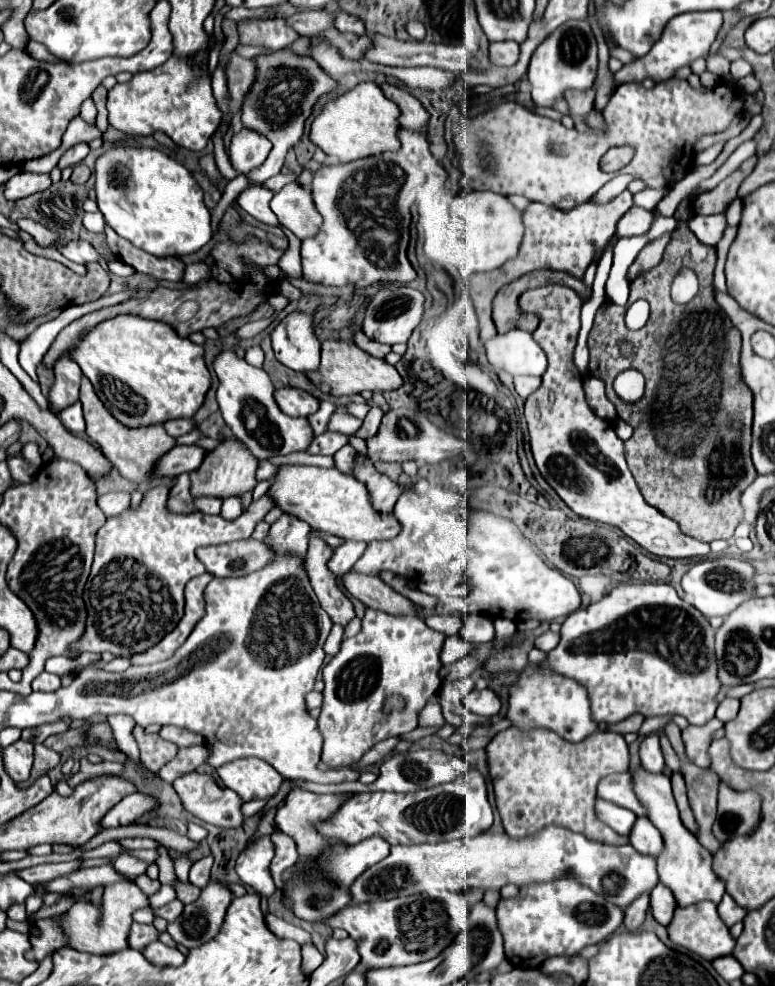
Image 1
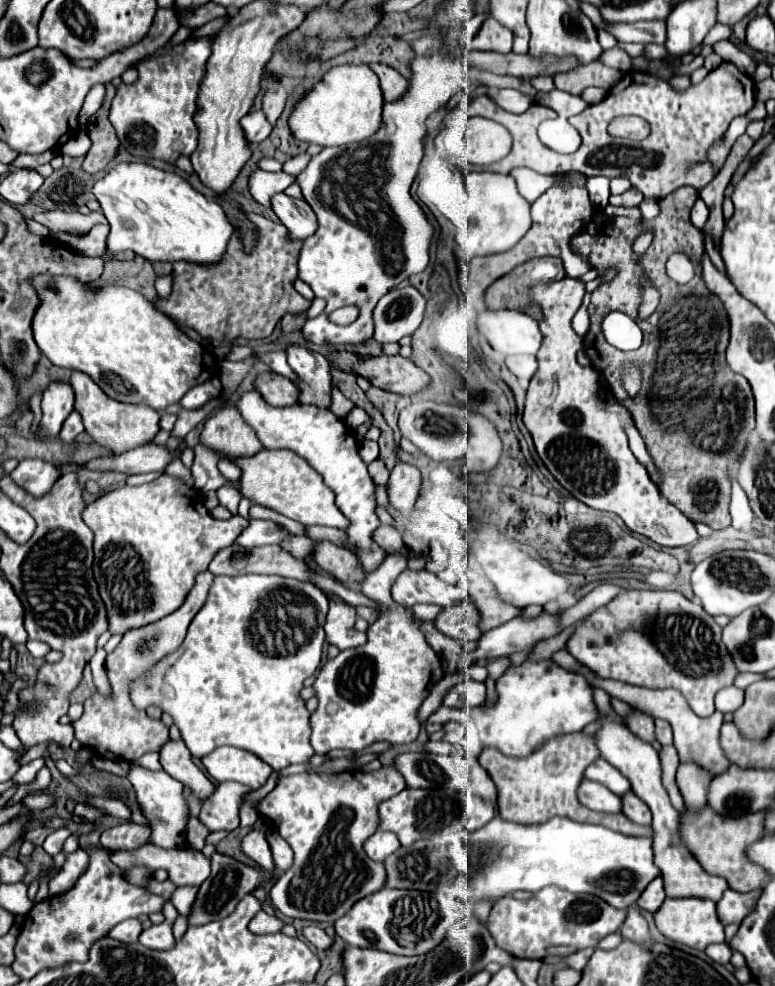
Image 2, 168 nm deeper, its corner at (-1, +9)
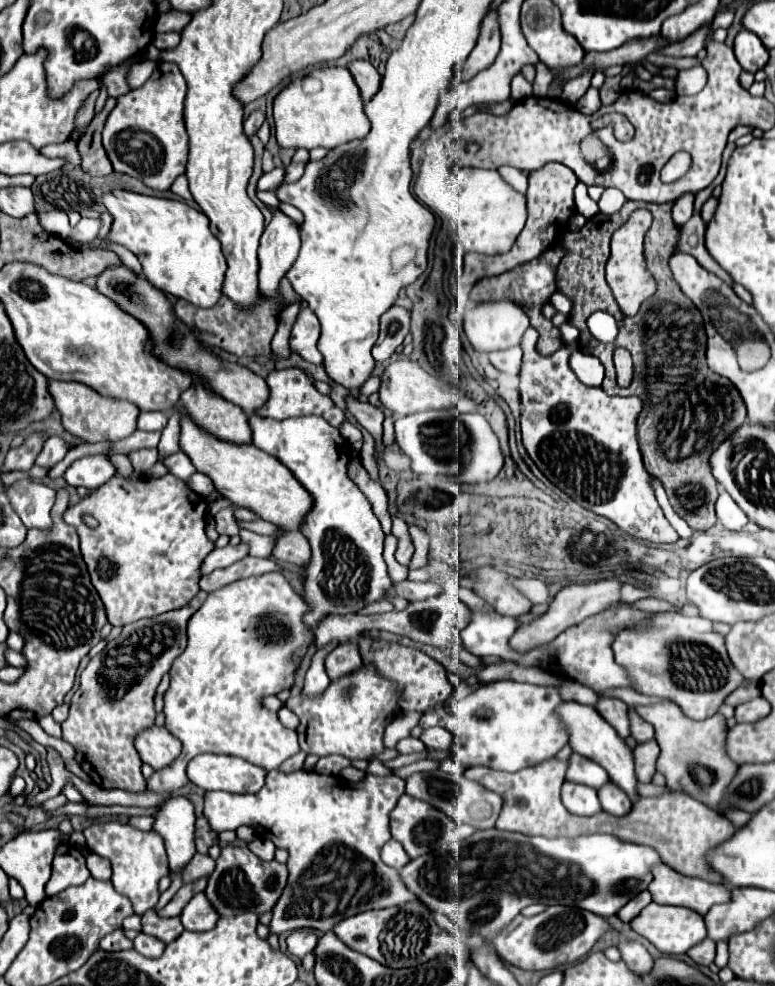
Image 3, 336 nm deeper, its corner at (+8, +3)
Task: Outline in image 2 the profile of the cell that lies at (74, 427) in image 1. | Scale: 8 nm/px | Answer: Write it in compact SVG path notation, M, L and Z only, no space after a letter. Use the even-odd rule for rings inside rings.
M74 410L62 424L62 430L60 430L60 436L64 442L72 442L80 432L84 432L84 424L82 424L82 418L78 416L78 412Z

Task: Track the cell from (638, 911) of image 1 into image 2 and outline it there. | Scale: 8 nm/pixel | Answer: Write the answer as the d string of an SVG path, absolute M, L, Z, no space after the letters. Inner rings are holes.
M632 904L632 906L628 908L628 916L626 916L620 932L622 932L622 936L628 938L628 940L636 940L636 942L644 942L644 944L652 940L650 934L648 934L648 924L646 924L644 916L640 914L638 904Z

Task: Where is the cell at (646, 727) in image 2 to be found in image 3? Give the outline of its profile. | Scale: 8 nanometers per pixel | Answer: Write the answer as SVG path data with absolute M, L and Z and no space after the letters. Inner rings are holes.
M599 696L595 710L617 730L621 738L629 736L629 718L627 718L627 704L611 698L611 696Z

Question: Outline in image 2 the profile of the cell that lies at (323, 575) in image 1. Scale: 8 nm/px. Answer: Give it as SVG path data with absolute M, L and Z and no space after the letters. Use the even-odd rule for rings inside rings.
M330 600L330 612L326 620L326 640L336 644L340 650L354 648L366 642L366 634L354 630L356 608L344 600Z

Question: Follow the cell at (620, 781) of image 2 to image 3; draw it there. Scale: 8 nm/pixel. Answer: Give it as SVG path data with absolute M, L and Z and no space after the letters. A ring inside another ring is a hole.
M571 754L569 756L569 768L567 768L567 776L569 782L577 782L577 784L585 784L591 788L601 788L605 782L609 782L607 772L597 766L597 762L593 762L591 758L583 758L579 754Z

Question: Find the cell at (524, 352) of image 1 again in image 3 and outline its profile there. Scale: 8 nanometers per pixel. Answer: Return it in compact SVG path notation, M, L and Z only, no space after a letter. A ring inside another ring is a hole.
M509 300L481 302L481 304L475 304L471 310L467 310L465 314L465 334L477 352L493 352L493 350L517 346L527 328L529 328L527 314Z

